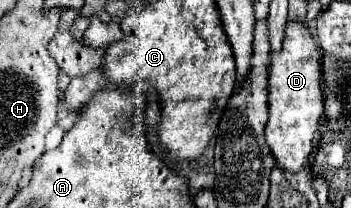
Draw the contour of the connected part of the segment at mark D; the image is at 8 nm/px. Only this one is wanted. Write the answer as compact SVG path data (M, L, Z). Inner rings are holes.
M288 22L284 32L282 50L272 54L268 68L268 124L266 142L282 170L300 172L308 164L308 156L314 150L316 130L324 112L322 96L322 70L320 48L316 46L310 30L300 22Z

